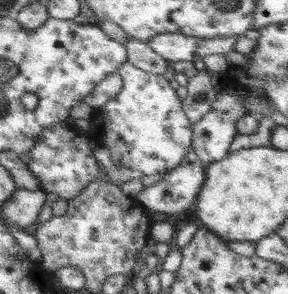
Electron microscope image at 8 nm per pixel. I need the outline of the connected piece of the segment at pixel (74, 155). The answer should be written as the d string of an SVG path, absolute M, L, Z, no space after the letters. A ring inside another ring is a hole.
M131 61L121 66L118 73L124 80L122 92L96 111L87 130L81 130L77 125L71 126L68 121L58 122L53 128L44 130L42 139L30 152L27 163L42 182L45 192L55 193L70 202L92 182L103 180L118 185L130 179L141 180L143 176L167 173L185 162L187 150L192 147L194 128L193 122L183 112L183 102L177 96L176 85L163 75L137 68ZM99 168L107 171L106 178L101 177Z

